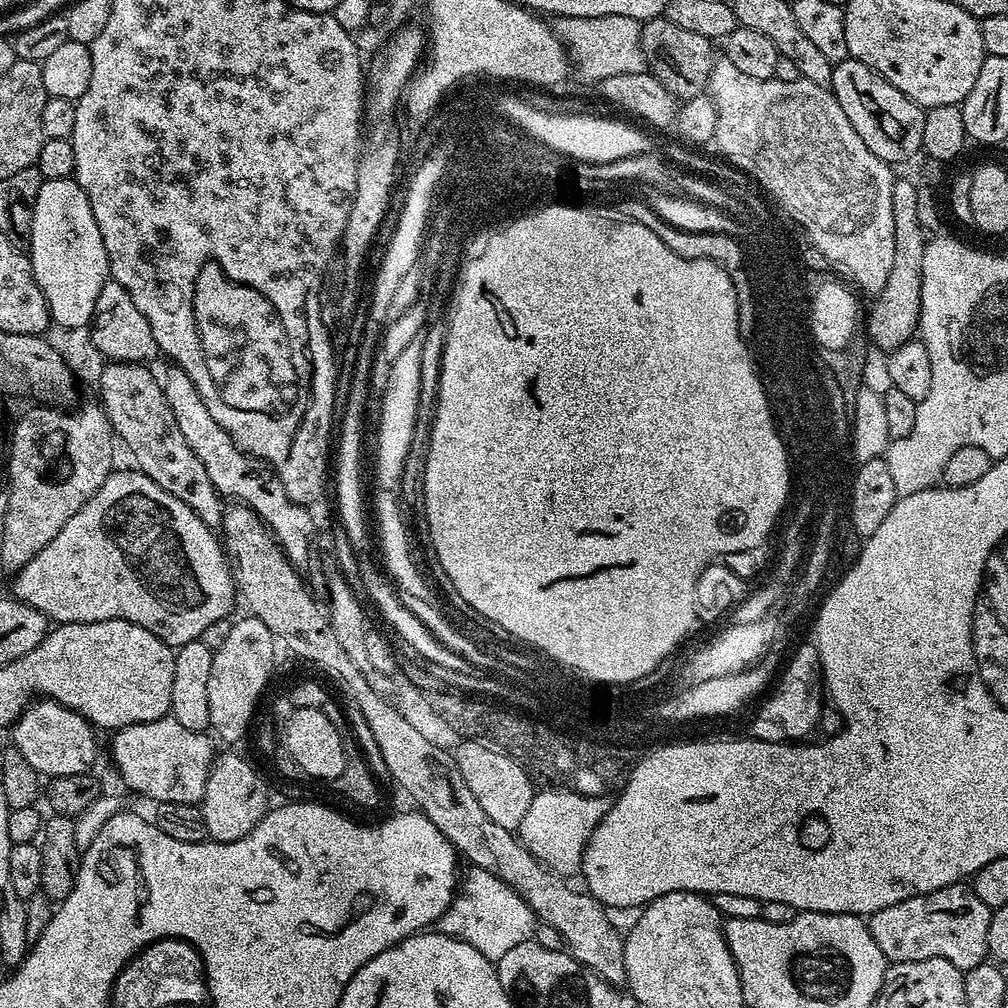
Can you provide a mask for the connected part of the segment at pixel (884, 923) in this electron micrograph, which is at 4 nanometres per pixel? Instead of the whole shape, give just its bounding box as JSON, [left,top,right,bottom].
[866,884,992,970]

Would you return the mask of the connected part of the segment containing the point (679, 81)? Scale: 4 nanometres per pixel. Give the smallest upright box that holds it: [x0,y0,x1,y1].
[640,18,714,101]

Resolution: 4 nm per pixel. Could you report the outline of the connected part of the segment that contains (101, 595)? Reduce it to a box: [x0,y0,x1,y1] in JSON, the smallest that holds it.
[11,470,238,650]

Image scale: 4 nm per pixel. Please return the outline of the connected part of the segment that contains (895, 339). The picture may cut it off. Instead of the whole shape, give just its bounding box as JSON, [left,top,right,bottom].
[866,179,926,354]

